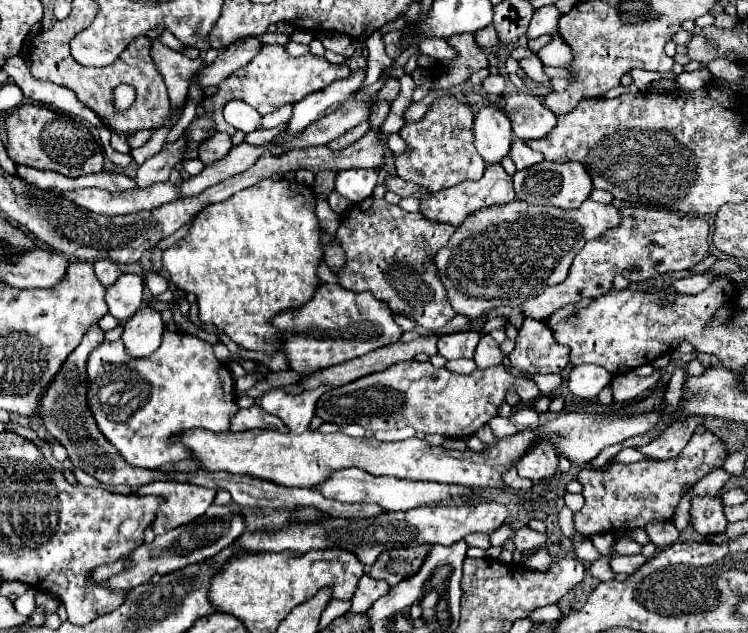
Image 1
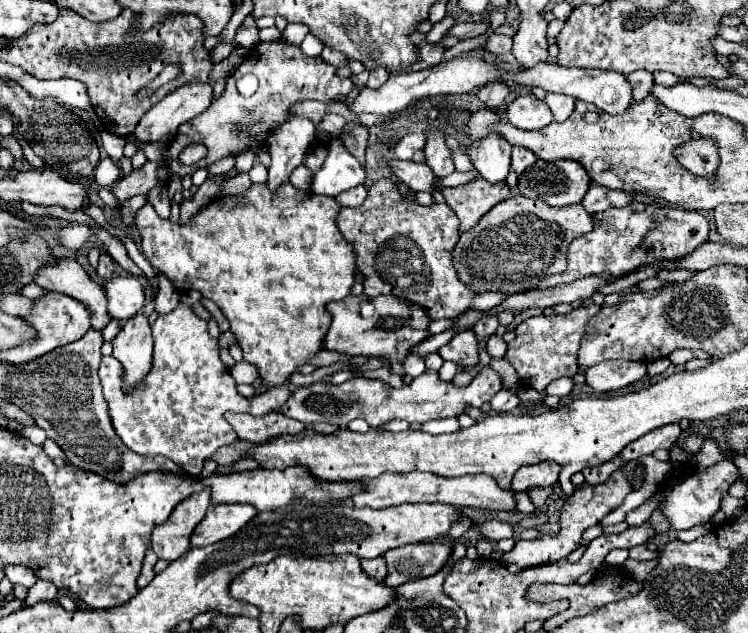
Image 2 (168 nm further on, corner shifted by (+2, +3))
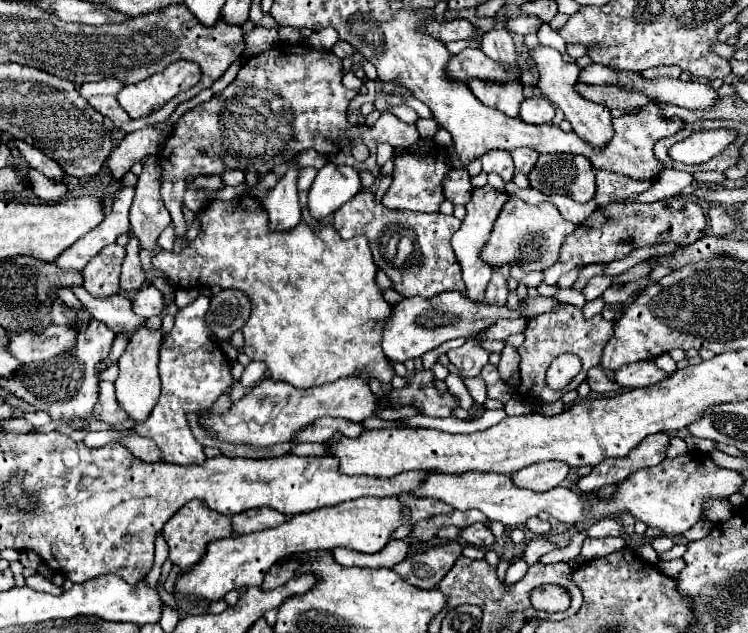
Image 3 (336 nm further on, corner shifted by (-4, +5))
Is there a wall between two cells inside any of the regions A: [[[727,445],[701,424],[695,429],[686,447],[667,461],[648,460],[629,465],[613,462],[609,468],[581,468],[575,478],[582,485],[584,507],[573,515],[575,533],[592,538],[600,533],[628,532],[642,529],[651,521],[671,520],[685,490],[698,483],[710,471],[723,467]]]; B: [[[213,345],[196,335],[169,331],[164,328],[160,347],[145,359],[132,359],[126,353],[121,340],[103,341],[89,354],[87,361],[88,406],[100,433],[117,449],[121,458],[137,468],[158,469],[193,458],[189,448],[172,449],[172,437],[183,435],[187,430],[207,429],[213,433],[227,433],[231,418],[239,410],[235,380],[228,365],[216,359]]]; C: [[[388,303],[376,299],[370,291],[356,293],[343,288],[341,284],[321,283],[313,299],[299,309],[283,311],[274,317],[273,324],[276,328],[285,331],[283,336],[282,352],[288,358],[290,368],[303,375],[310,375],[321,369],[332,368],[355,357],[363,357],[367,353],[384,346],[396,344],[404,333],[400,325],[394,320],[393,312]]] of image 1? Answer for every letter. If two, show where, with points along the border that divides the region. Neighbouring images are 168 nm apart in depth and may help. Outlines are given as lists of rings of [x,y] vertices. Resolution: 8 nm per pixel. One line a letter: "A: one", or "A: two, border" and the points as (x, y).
A: one
B: one
C: one

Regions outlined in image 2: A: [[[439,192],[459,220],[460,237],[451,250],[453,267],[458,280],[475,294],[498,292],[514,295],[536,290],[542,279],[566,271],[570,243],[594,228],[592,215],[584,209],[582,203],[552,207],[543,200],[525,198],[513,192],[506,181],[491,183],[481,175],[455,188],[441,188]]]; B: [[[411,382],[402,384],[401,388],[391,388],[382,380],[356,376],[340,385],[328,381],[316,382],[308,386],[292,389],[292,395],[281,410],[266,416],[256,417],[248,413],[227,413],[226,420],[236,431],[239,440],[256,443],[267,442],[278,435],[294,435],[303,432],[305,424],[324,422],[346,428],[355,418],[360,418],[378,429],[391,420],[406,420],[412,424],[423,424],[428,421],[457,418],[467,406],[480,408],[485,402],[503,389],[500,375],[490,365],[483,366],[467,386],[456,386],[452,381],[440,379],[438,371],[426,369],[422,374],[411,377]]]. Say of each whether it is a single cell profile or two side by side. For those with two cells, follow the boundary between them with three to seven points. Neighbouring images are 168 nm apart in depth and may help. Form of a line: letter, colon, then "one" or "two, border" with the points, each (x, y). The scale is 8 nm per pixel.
A: two, border (514, 192), (504, 200), (499, 201), (475, 224), (460, 233)
B: two, border (276, 411), (301, 421), (304, 425)

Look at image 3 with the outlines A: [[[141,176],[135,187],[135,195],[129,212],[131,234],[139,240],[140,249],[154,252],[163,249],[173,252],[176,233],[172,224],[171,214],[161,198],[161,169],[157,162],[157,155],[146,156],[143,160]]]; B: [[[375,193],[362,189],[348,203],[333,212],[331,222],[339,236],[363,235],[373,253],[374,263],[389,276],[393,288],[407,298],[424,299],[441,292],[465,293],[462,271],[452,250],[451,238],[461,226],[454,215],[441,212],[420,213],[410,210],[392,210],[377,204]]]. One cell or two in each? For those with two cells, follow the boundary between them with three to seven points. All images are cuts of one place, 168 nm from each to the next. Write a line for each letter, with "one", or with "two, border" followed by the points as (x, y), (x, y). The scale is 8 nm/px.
A: two, border (171, 221), (159, 234), (157, 239), (157, 246), (159, 248)
B: one

